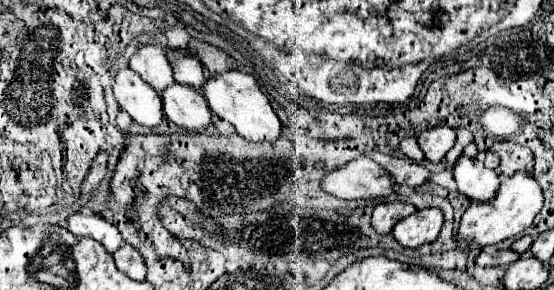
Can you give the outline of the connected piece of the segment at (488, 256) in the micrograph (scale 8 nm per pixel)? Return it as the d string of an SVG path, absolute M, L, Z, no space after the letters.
M482 250L476 258L476 264L478 266L502 266L502 264L516 262L518 258L520 254L514 250Z

